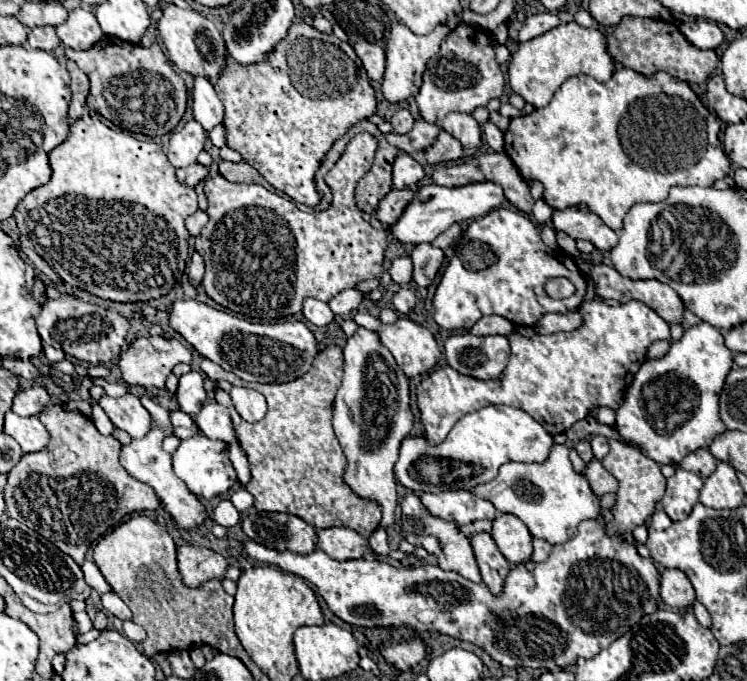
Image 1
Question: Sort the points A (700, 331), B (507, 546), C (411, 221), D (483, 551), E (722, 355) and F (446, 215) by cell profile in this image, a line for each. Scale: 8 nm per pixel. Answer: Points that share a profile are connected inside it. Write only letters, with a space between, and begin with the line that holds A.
A E
B
C F
D

